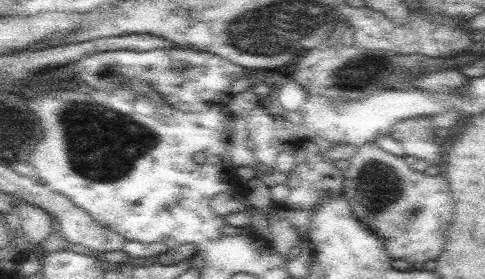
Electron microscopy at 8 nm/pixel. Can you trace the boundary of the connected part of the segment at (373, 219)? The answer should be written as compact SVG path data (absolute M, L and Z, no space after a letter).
M365 144L358 148L349 159L349 167L344 171L344 197L361 224L369 226L383 238L388 255L393 259L405 259L407 263L425 263L427 259L438 259L445 247L445 233L453 219L455 201L451 197L449 180L442 173L431 176L415 171L404 156L396 156L378 146Z

